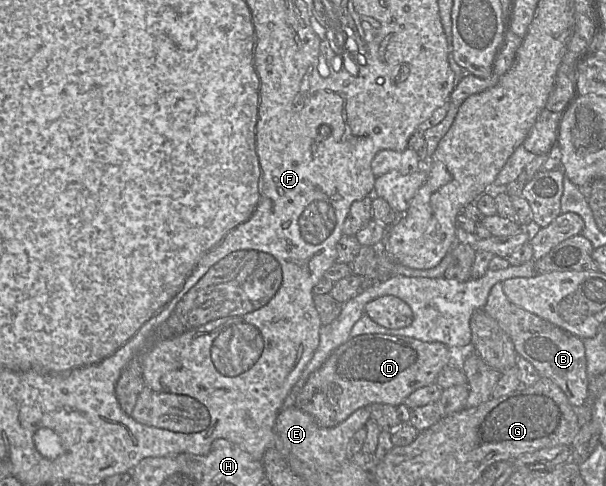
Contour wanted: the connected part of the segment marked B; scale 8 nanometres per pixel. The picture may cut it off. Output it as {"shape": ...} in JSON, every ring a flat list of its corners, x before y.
{"shape":[[498,282,491,288,484,311,499,323,513,342,517,354,528,360,540,377,554,381,573,407,582,406,587,401,589,389,583,340,515,305,507,298,502,286]]}

